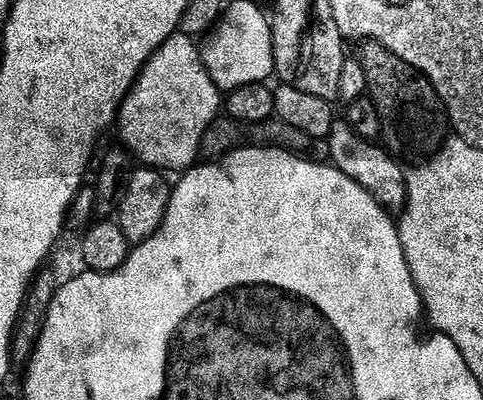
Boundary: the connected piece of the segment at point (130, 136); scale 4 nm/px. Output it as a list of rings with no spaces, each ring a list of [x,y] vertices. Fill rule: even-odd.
[[[175,33],[144,66],[143,73],[120,107],[118,130],[137,163],[161,172],[187,172],[197,165],[204,133],[222,114],[222,91],[204,67],[202,50],[193,39]]]

